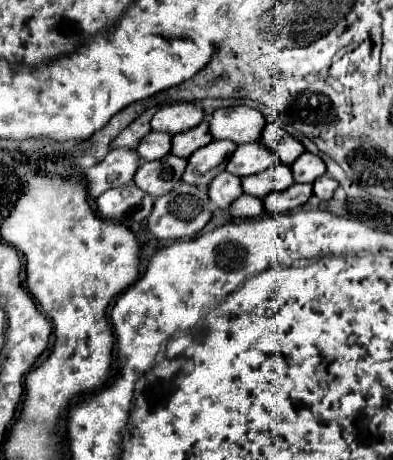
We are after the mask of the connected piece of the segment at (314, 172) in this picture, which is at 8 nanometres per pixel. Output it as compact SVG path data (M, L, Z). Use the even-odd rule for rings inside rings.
M304 152L298 156L298 160L294 160L294 164L290 164L290 170L294 172L294 182L308 182L312 184L312 180L304 180L304 178L318 178L326 172L326 166L324 162L320 160L320 156L316 154L310 154L310 152Z

